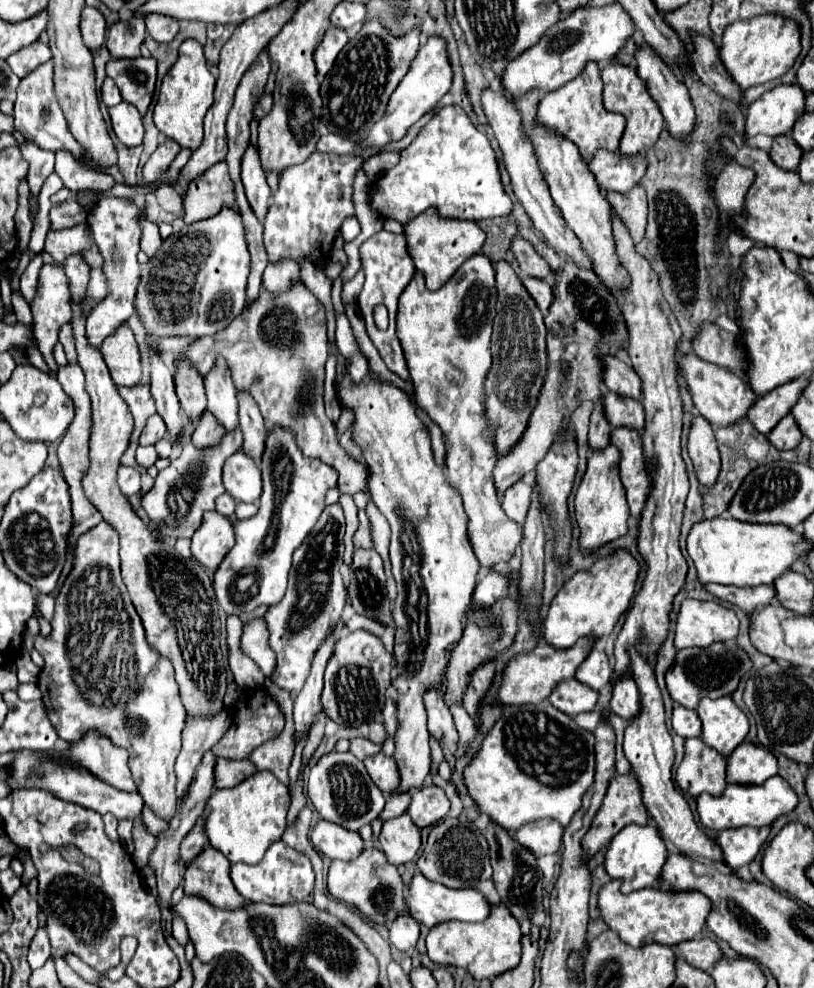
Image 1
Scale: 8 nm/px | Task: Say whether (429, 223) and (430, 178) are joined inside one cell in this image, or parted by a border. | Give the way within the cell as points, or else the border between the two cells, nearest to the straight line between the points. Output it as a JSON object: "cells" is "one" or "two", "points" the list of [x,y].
{"cells":"two","points":[[404,225],[419,214],[424,214],[428,209],[435,209],[438,217],[441,218],[452,218],[477,223]]}

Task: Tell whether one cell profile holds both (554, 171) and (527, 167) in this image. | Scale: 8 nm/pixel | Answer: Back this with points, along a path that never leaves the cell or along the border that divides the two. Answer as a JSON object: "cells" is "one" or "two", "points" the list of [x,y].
{"cells":"two","points":[[519,114],[521,114],[527,134],[532,138],[537,153],[538,165],[549,185],[551,196],[559,207],[563,220],[565,220],[567,225]]}

